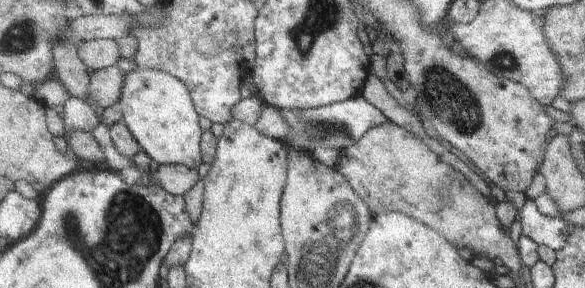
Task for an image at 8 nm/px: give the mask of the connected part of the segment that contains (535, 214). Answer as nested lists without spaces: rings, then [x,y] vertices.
[[[526,199],[520,210],[522,232],[533,238],[539,245],[548,245],[559,251],[569,237],[568,222],[560,217],[543,215],[535,199]]]

